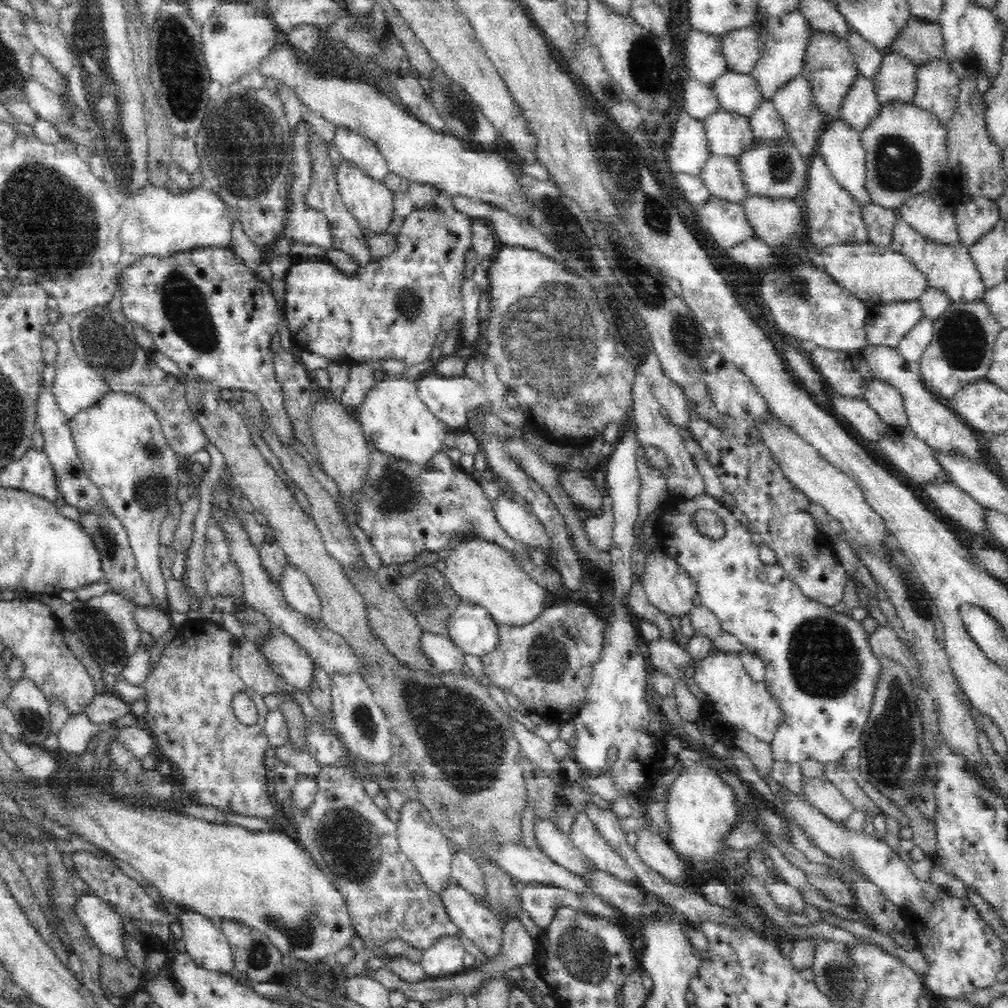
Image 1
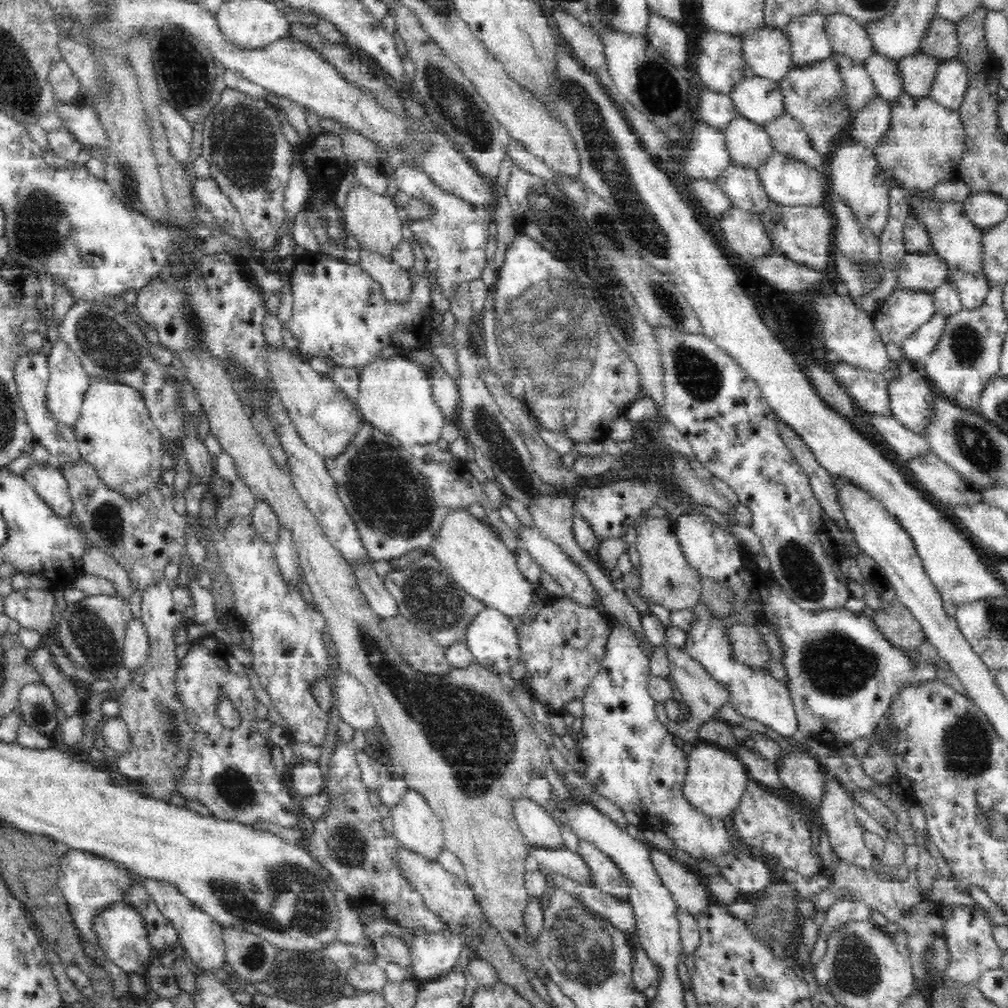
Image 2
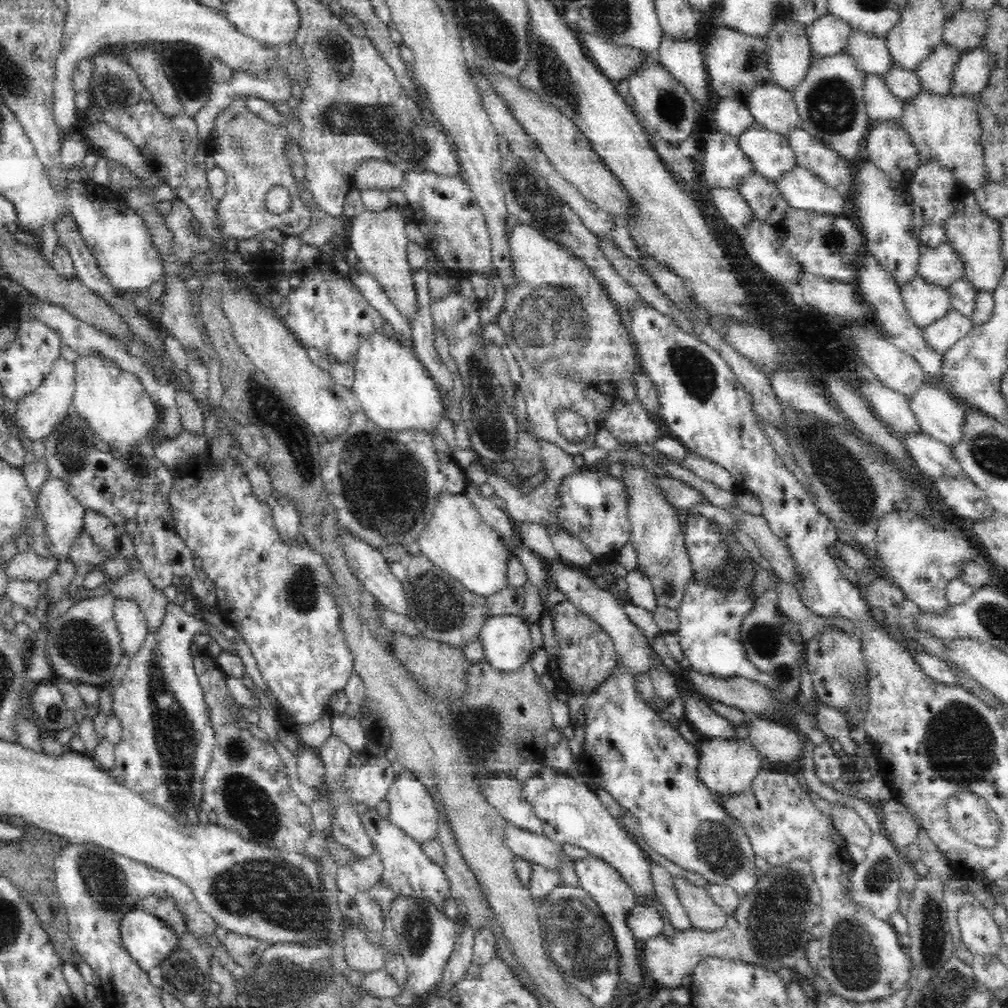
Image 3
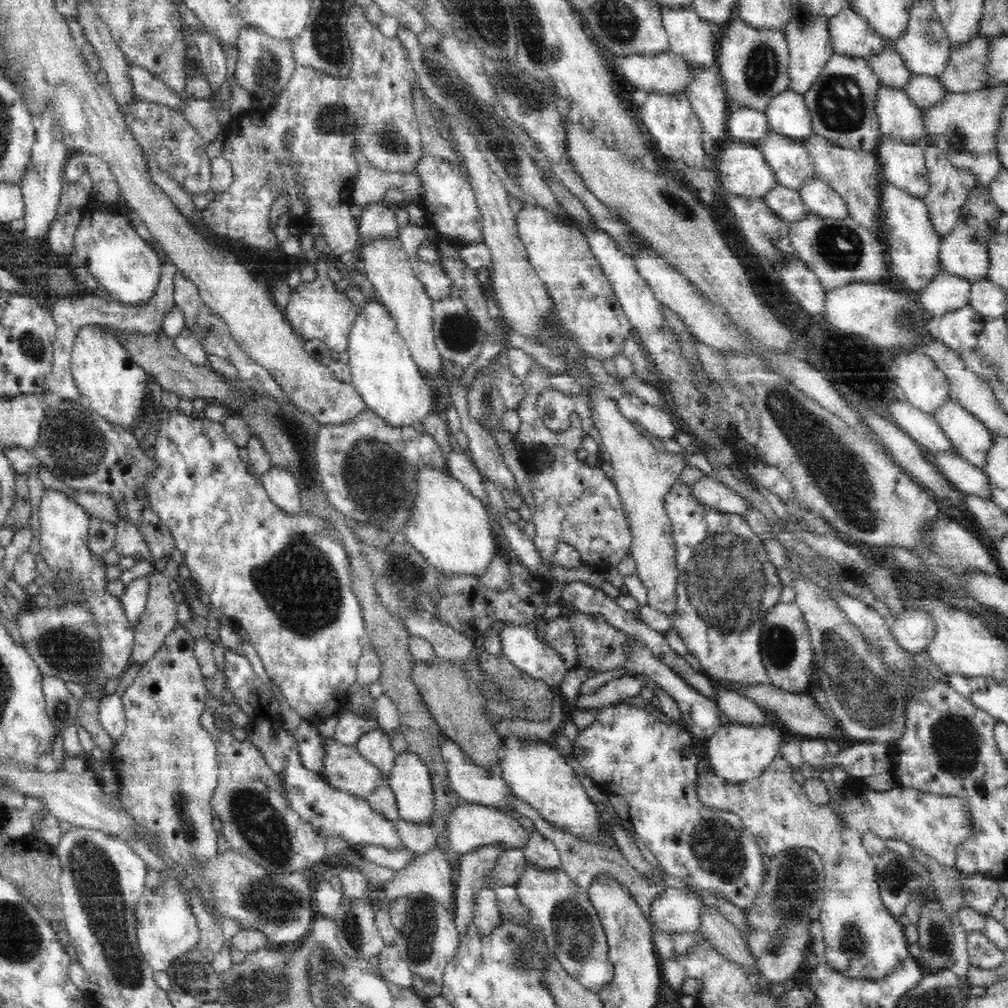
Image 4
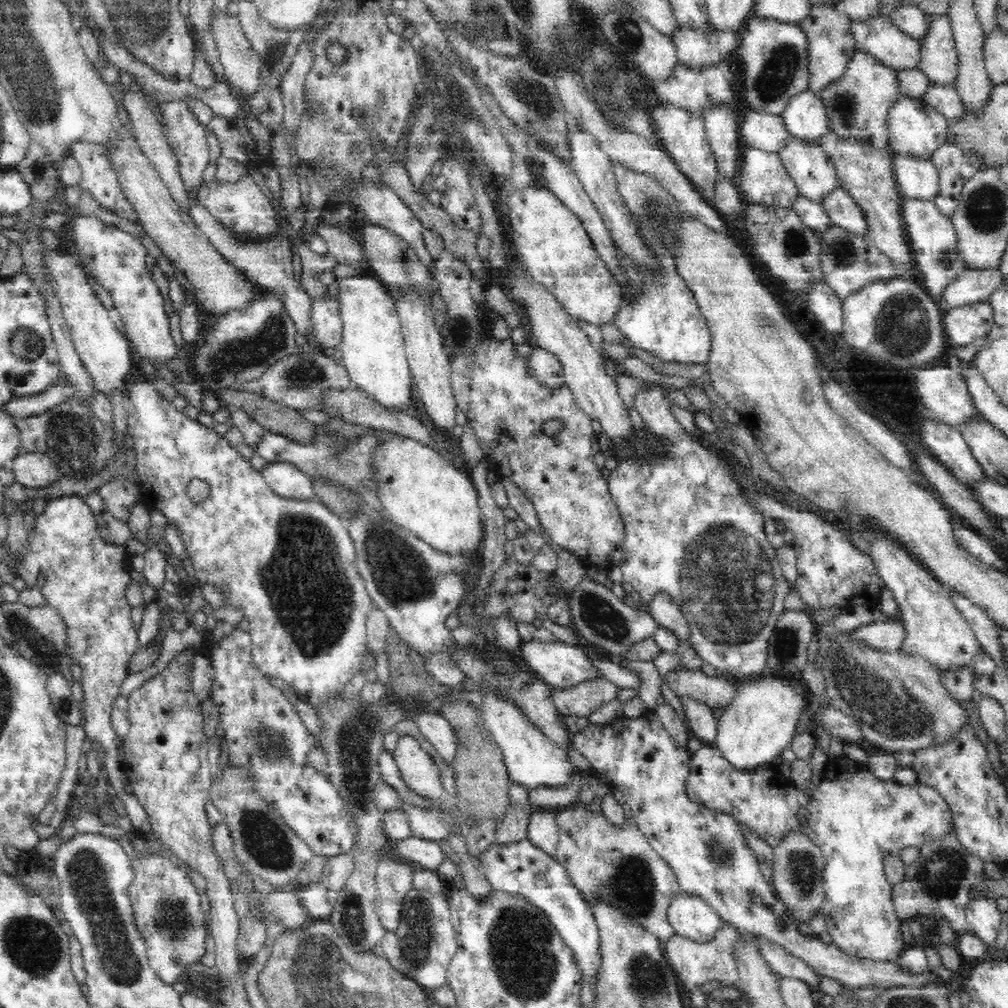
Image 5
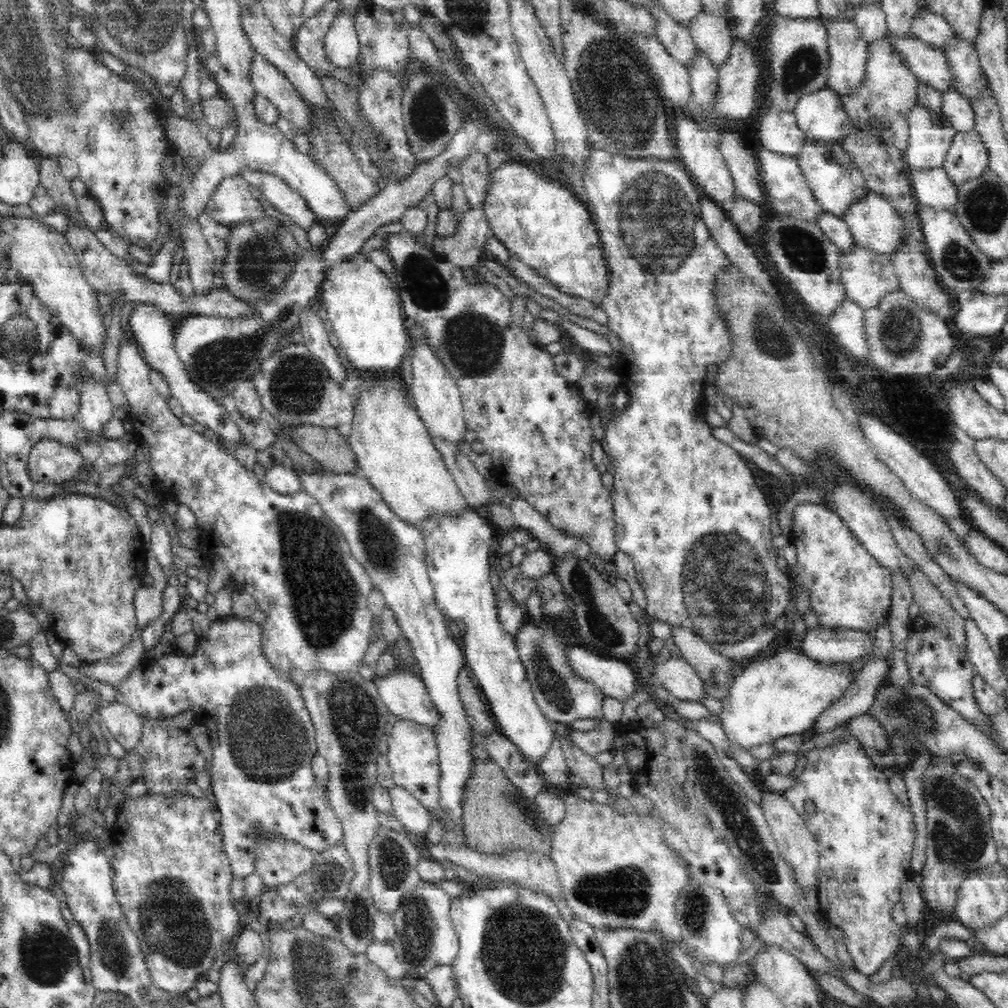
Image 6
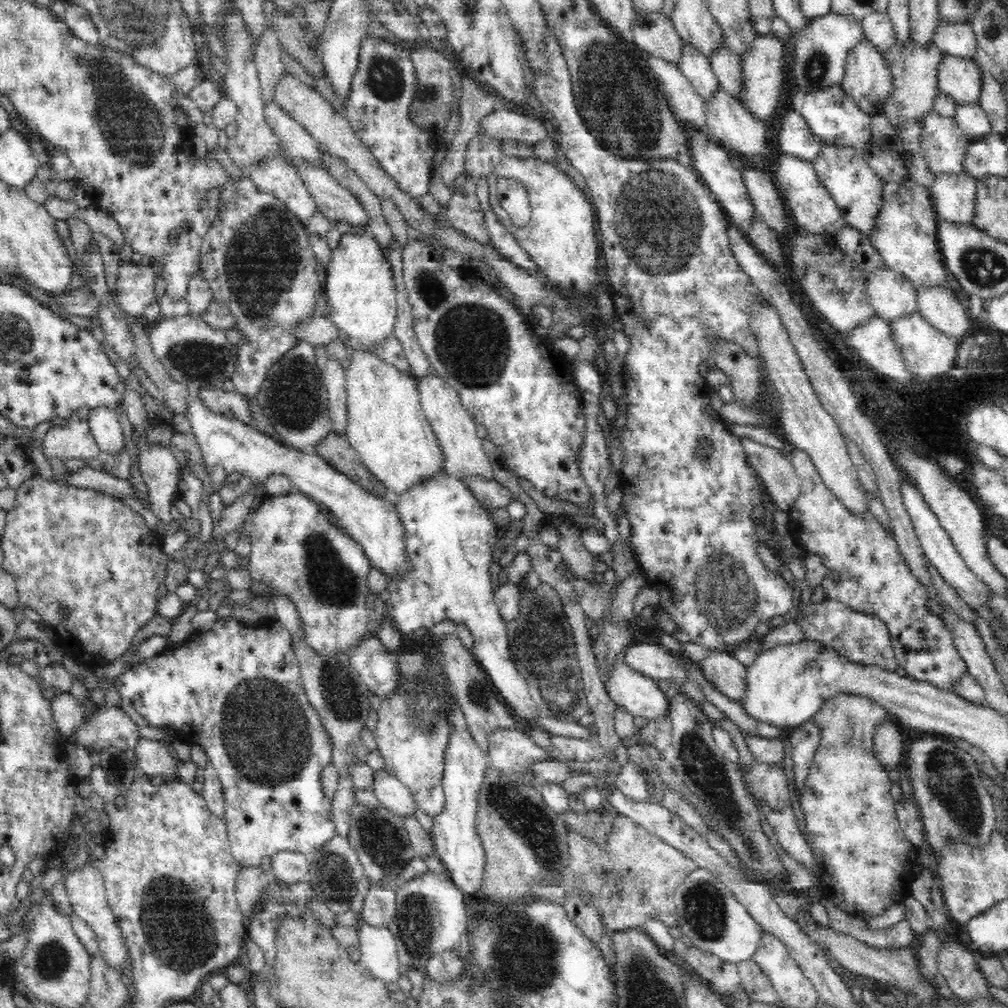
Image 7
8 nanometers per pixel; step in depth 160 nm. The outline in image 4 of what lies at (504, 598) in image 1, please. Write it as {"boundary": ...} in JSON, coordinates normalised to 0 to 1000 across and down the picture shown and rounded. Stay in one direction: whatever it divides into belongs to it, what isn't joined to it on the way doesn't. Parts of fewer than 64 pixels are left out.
{"boundary":[[[421,468],[416,478],[415,503],[401,529],[413,547],[437,568],[461,571],[472,574],[472,577],[480,575],[488,555],[496,550],[478,499],[448,471],[435,472],[433,468]]]}

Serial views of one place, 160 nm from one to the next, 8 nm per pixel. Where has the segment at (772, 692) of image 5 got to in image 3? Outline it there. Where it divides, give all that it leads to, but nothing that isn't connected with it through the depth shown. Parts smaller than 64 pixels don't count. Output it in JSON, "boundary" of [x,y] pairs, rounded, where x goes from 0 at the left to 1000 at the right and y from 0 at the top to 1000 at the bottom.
{"boundary":[[[703,732],[693,736],[690,740],[692,745],[692,758],[690,758],[690,774],[706,790],[720,791],[733,789],[744,780],[748,769],[756,760],[752,748],[742,734],[737,735],[738,740],[726,739],[716,736],[712,732]]]}

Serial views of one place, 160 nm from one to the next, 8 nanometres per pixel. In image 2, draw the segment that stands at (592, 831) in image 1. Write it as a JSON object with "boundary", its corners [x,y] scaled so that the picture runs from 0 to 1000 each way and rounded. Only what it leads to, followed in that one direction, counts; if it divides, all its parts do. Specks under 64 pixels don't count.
{"boundary":[[[575,829],[573,835],[571,835],[571,841],[569,841],[573,847],[579,850],[579,853],[585,858],[585,861],[589,864],[591,877],[598,884],[608,887],[610,890],[616,893],[620,893],[624,887],[625,878],[622,874],[622,869],[615,858],[609,853],[602,845],[599,845],[598,841],[591,839],[590,835]]]}

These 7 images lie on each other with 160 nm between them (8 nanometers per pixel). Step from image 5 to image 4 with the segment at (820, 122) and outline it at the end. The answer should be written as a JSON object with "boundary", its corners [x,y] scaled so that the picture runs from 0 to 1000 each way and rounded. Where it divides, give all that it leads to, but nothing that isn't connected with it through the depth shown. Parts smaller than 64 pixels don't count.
{"boundary":[[[782,87],[762,95],[762,101],[754,110],[763,129],[771,134],[796,137],[806,132],[795,93]]]}

